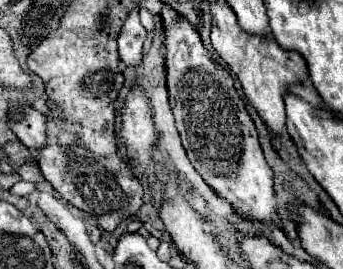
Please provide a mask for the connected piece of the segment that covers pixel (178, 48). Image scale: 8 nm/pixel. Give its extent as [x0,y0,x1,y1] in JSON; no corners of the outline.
[165,17,277,227]

